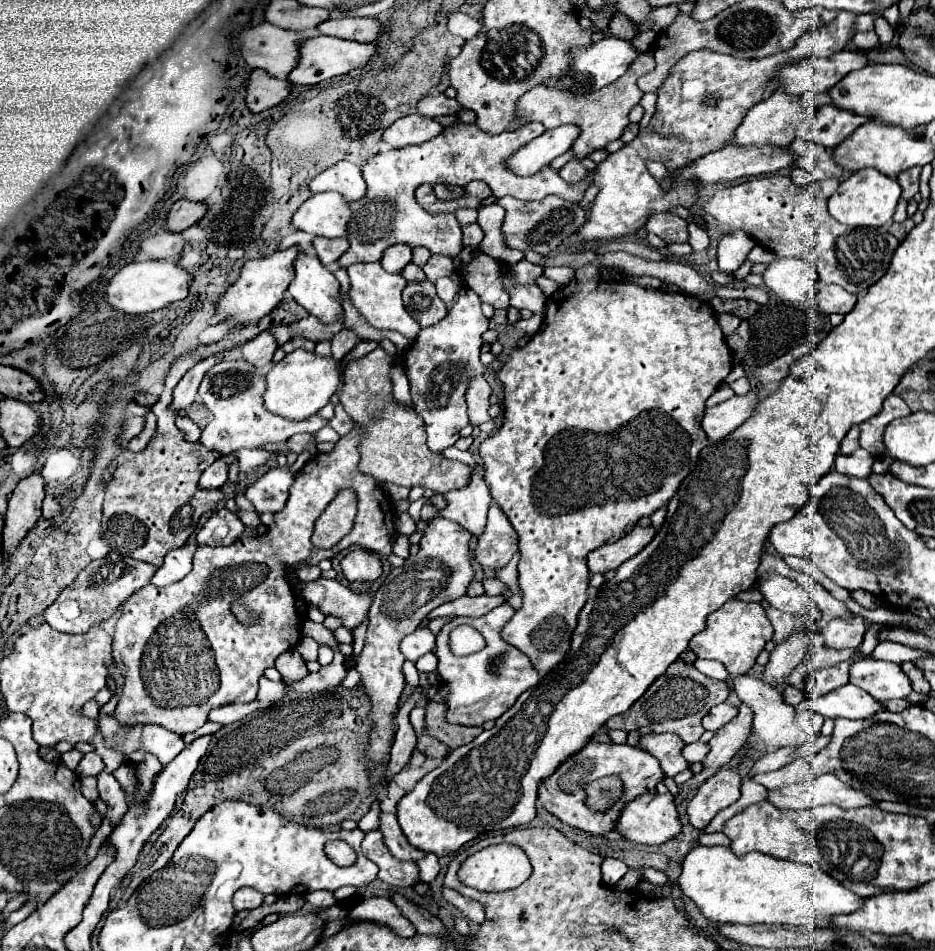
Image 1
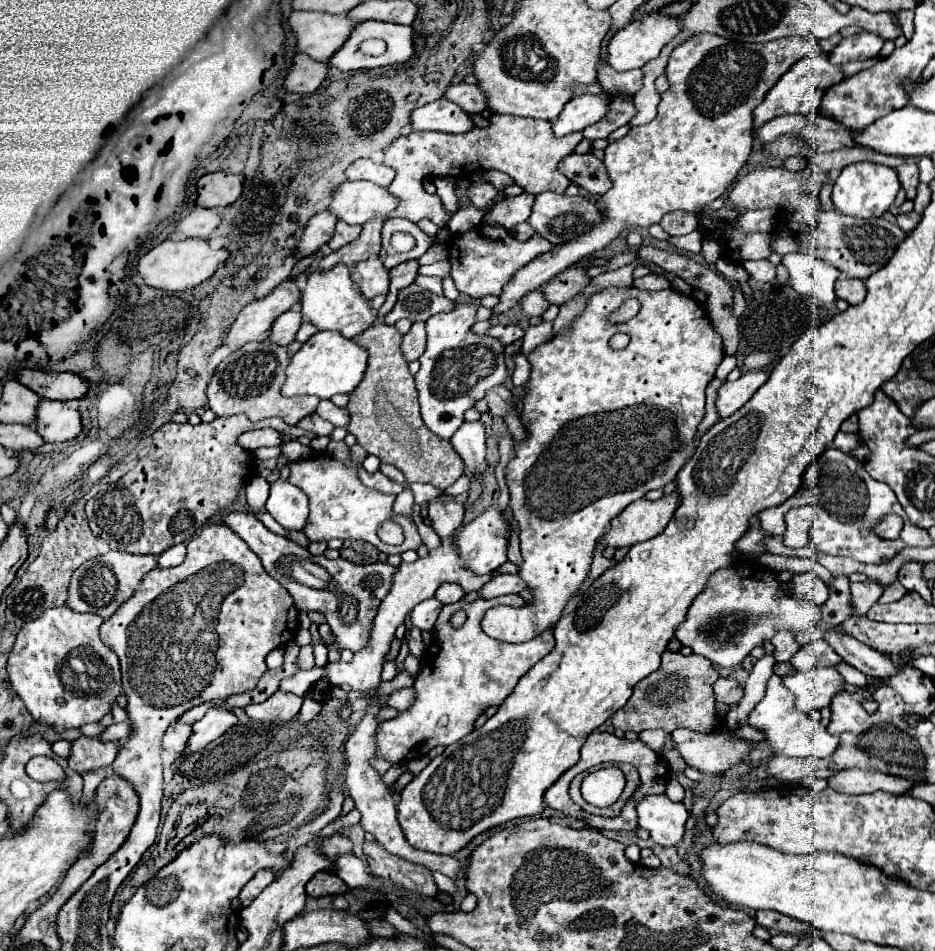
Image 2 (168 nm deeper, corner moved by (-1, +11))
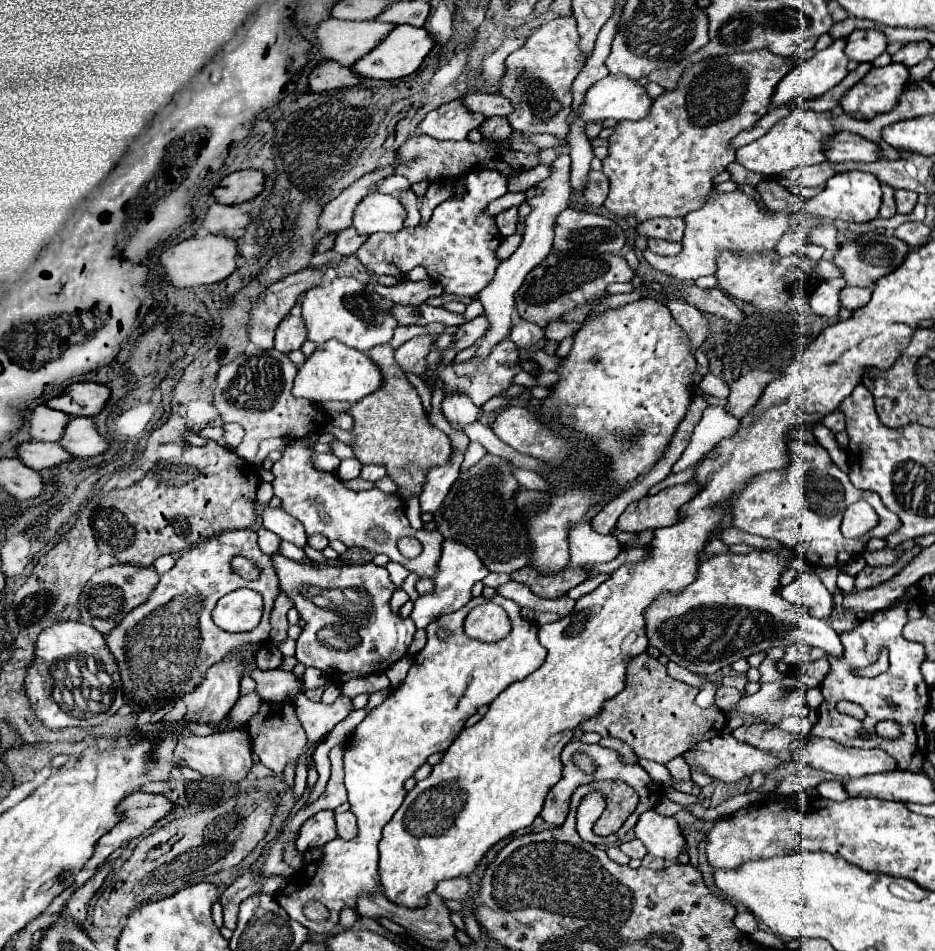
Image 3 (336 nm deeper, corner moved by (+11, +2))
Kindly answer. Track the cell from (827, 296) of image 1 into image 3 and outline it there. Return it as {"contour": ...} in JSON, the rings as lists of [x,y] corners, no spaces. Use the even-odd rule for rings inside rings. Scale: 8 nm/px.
{"contour":[[[844,287],[842,293],[840,293],[840,305],[844,309],[858,309],[858,307],[864,307],[868,301],[870,301],[870,295],[872,295],[872,289],[860,289],[860,287]]]}

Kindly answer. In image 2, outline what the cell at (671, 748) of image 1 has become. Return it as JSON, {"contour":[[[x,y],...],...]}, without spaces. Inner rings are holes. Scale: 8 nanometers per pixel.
{"contour":[[[678,728],[672,732],[672,740],[676,742],[676,750],[682,754],[686,764],[706,774],[726,772],[752,750],[752,744],[740,740],[734,730],[702,734]]]}

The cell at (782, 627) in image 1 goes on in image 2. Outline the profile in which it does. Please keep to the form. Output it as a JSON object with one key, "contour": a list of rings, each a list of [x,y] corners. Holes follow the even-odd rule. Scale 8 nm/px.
{"contour":[[[778,632],[772,638],[772,644],[774,644],[774,658],[778,662],[790,662],[790,658],[794,656],[794,652],[798,652],[798,648],[800,648],[796,644],[792,632]]]}

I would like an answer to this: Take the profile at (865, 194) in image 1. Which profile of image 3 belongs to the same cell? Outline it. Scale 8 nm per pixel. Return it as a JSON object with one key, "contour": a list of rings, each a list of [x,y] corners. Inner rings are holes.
{"contour":[[[848,171],[848,173],[838,173],[834,175],[828,183],[826,189],[820,191],[816,197],[808,199],[804,203],[804,211],[824,217],[830,221],[842,219],[850,223],[868,223],[878,217],[878,209],[882,205],[882,191],[880,191],[880,181],[872,173],[864,171]]]}

